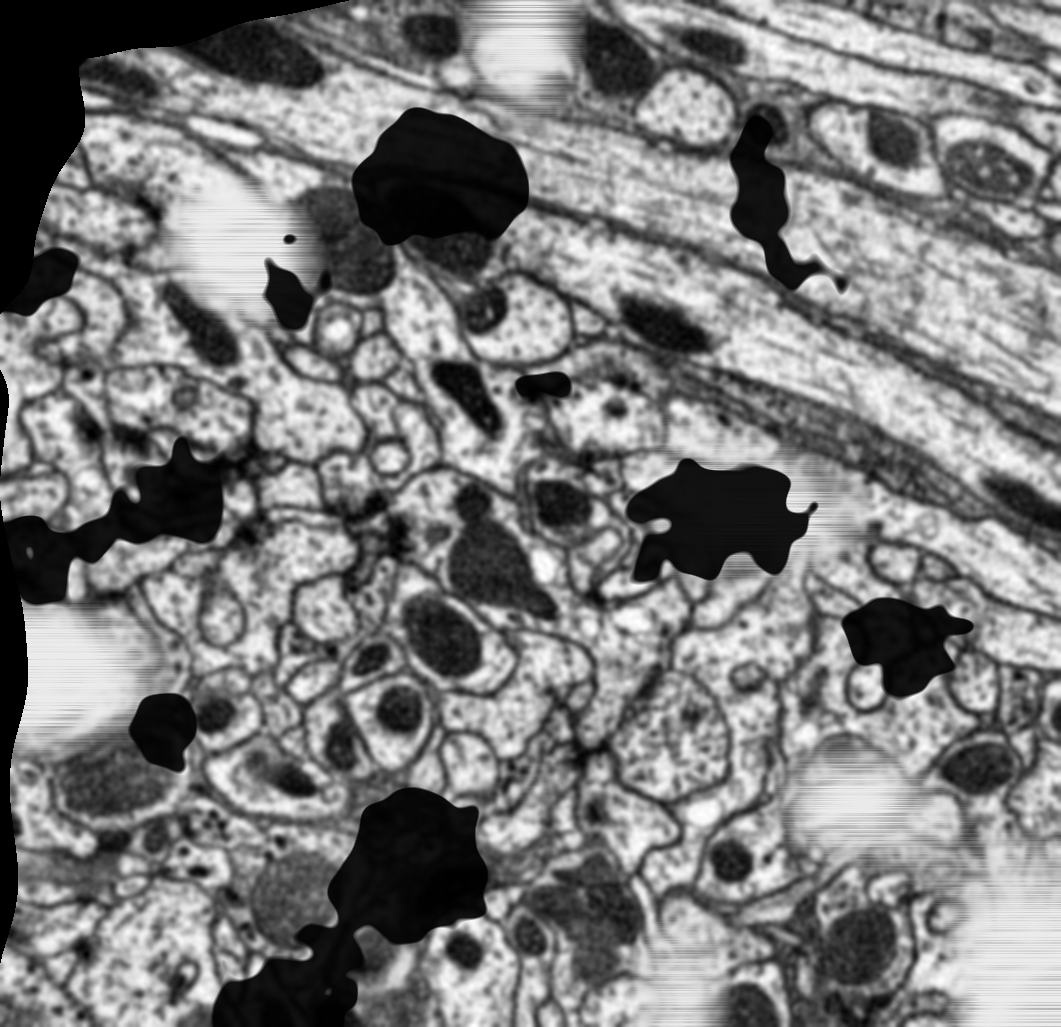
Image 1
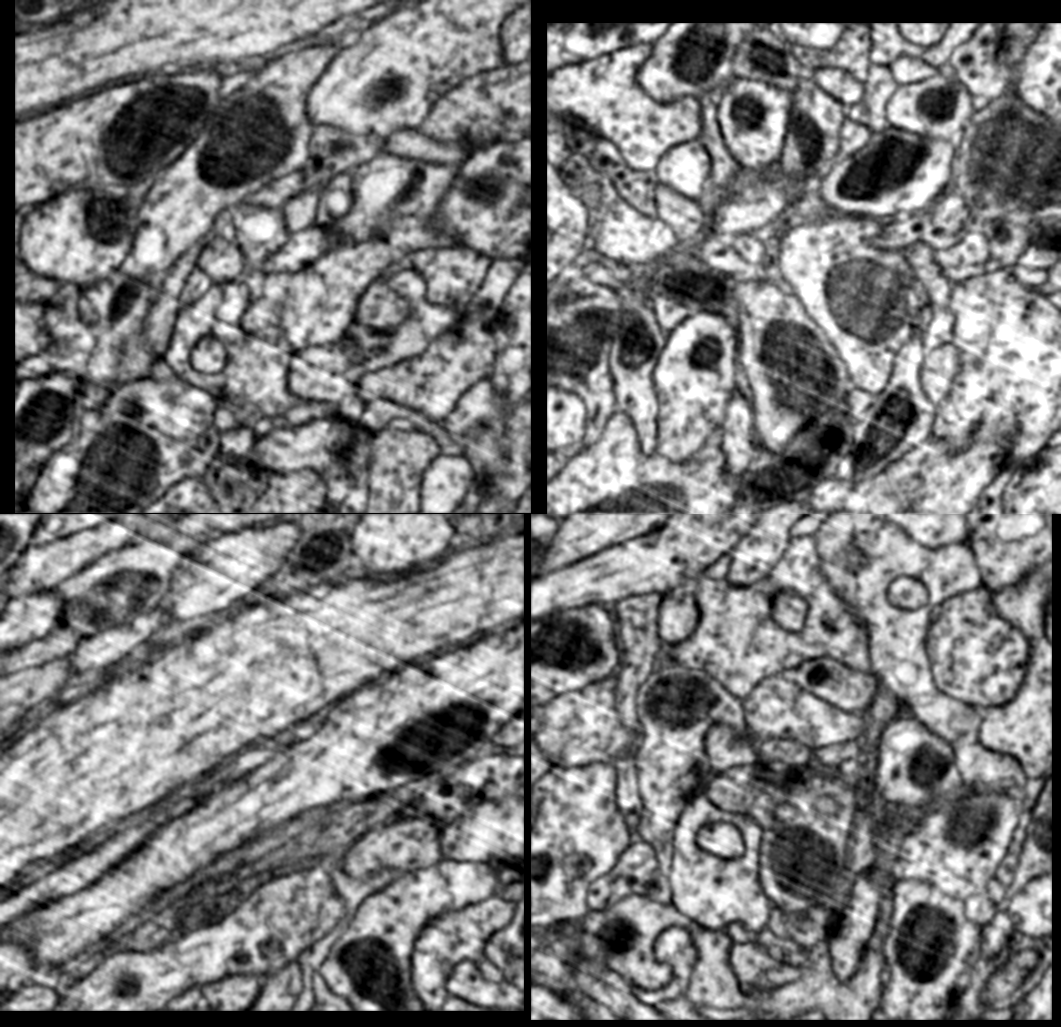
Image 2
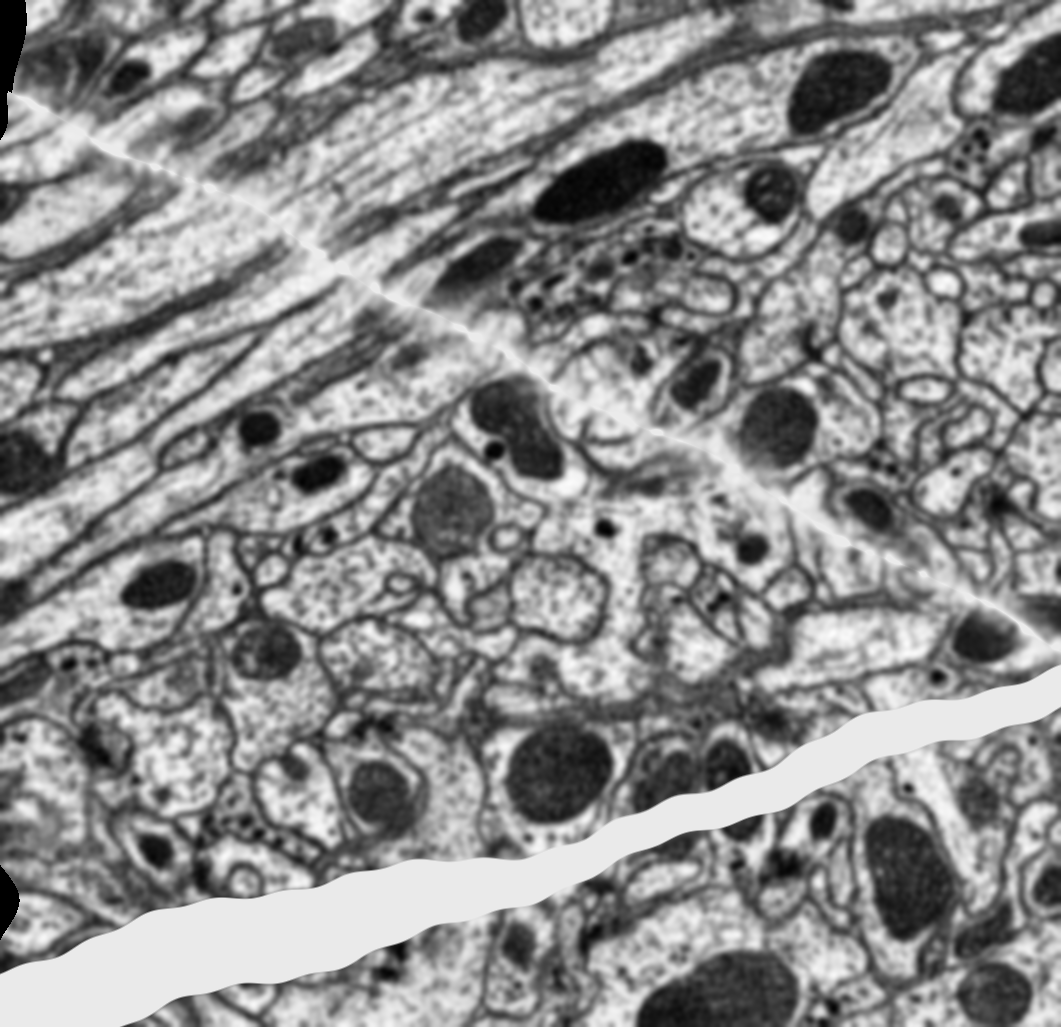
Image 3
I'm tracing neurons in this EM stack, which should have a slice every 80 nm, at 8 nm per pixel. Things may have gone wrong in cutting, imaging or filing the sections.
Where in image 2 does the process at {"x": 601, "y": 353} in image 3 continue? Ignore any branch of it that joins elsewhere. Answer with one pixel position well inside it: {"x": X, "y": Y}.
{"x": 457, "y": 936}

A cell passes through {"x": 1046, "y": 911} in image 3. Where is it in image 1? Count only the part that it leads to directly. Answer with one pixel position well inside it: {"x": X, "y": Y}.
{"x": 231, "y": 974}

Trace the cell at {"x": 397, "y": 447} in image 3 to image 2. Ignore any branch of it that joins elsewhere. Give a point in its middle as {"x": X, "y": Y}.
{"x": 232, "y": 996}

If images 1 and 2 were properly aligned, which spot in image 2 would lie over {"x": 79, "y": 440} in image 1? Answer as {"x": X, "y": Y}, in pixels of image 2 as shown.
{"x": 519, "y": 318}

